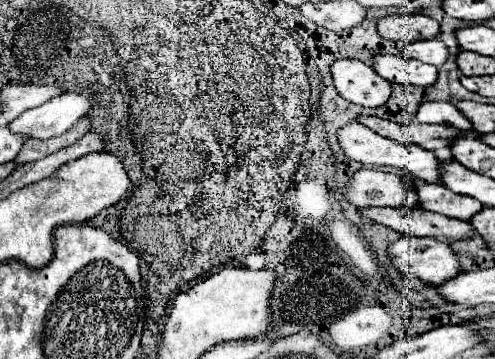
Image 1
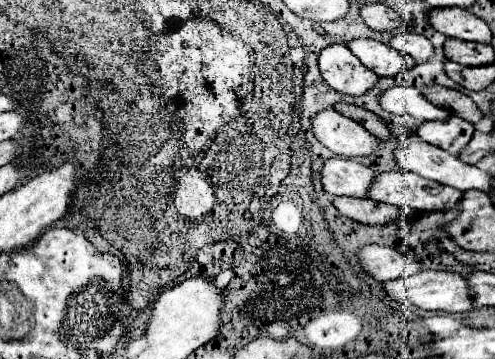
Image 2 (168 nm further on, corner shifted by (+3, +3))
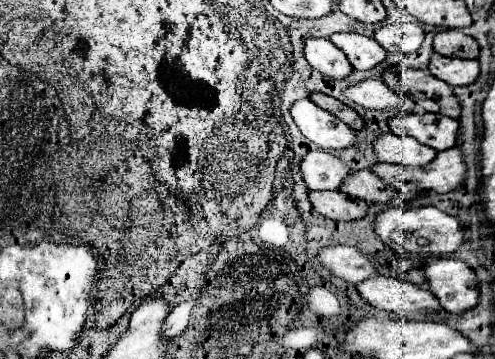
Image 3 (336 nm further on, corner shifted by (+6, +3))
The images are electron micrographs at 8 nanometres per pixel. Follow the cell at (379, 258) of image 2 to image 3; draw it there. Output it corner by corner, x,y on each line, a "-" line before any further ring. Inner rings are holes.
335,245
325,247
319,253
319,261
337,277
349,281
349,283
361,283
377,273
373,263
367,259
363,251
349,245

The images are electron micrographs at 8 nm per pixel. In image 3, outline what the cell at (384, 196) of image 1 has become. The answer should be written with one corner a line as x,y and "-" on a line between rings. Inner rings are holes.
309,151
301,161
301,173
309,189
337,191
353,173
339,157
329,151

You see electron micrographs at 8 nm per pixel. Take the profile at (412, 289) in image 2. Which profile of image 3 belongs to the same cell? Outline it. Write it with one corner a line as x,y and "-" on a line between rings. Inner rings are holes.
371,277
357,285
361,297
377,309
407,315
413,311
441,311
441,303
429,287
403,283
395,277

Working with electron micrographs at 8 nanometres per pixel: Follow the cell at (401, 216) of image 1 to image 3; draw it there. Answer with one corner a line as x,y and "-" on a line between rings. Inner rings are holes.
309,191
309,201
321,215
333,221
355,221
365,217
369,209
367,201
347,197
341,191

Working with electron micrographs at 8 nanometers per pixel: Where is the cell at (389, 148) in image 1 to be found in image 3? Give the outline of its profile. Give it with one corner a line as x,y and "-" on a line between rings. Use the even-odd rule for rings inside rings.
311,99
297,101
291,107
291,115
299,131
319,149
347,149
355,143
355,131
329,111
317,107

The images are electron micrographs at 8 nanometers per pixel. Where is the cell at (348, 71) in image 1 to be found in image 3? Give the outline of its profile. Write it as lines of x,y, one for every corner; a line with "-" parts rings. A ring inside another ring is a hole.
307,39
303,49
305,59
313,69
331,79
347,79
353,73
353,67
347,55
333,47
329,39

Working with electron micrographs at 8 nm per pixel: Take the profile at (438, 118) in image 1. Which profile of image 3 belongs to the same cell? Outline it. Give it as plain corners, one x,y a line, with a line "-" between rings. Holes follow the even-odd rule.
367,79
365,83
353,85
345,89
345,95
365,107
365,109
375,109
375,111
385,111
385,109
401,109
401,111
411,111
411,101
405,99
403,95
391,91
383,81
379,79

